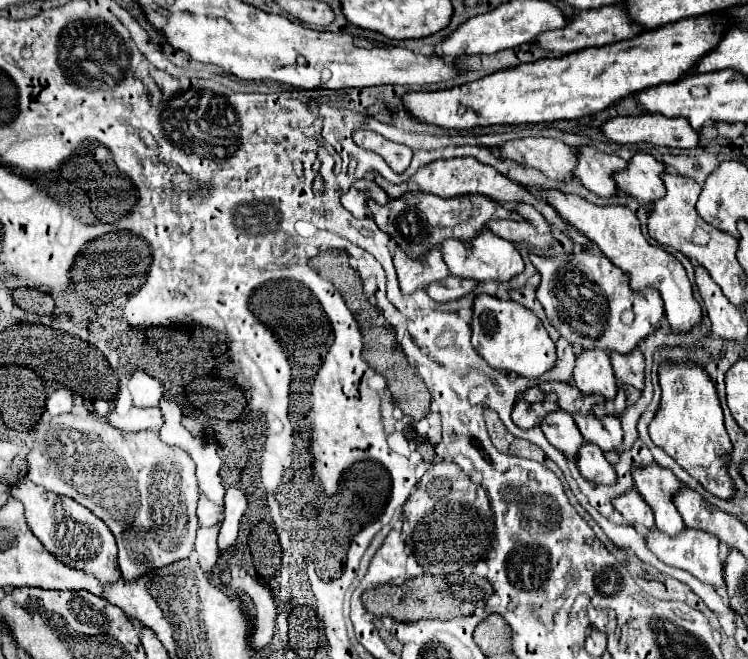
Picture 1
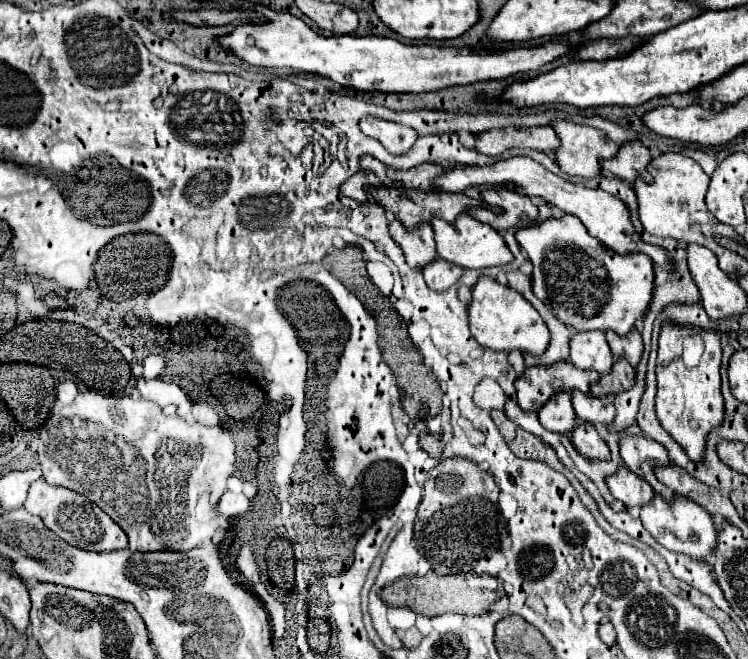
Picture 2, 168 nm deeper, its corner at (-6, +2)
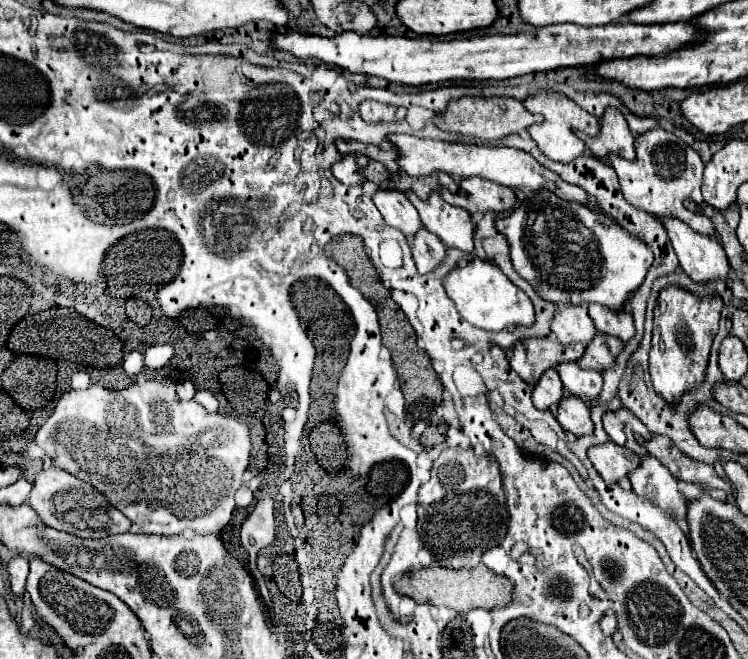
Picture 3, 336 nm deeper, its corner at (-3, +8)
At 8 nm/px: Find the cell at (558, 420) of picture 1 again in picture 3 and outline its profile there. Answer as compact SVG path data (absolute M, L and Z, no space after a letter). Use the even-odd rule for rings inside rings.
M549 369L549 373L545 373L545 377L541 377L537 387L533 389L533 403L541 411L551 411L559 405L559 401L563 399L563 393L565 391L559 379L559 373L555 369Z

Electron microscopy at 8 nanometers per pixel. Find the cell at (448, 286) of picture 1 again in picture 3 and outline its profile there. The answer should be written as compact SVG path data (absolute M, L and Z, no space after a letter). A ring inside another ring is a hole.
M427 229L417 231L417 235L411 241L411 247L413 247L413 259L417 265L417 271L421 275L437 269L437 265L441 265L443 259L447 257L447 247L441 245L439 237L429 233Z

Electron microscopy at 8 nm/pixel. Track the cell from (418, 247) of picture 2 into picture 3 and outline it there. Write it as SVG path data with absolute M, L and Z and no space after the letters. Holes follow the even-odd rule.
M379 189L373 195L373 203L379 209L379 213L383 215L385 223L399 229L407 237L413 237L417 233L417 229L423 227L415 205L399 191Z

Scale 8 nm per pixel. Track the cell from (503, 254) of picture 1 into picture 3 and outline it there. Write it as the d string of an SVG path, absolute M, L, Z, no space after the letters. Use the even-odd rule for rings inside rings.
M409 193L409 201L417 207L423 227L435 233L447 247L465 253L473 251L475 223L465 209L449 205L439 193L433 193L429 201L421 201L415 193Z

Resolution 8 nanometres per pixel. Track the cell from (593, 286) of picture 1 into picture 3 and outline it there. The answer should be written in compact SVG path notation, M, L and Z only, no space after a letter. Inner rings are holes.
M549 191L537 193L533 199L523 201L509 217L495 223L511 247L511 263L515 271L537 291L537 295L555 305L591 305L599 303L607 309L621 311L629 293L637 291L643 283L649 267L653 265L651 249L611 221L605 213L593 213L579 203L561 203L561 199Z

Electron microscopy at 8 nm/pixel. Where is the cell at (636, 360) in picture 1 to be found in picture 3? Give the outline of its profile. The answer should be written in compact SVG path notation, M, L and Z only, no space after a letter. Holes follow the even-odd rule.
M589 305L589 317L593 317L593 323L599 333L611 335L627 343L635 335L633 317L625 311L613 313L611 309L605 309L603 305Z

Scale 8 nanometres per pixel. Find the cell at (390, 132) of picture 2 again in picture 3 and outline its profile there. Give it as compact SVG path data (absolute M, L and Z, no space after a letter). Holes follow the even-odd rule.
M363 101L359 105L361 119L369 123L385 123L385 121L401 121L405 119L405 109L403 107L393 107L393 105L383 105L377 101Z

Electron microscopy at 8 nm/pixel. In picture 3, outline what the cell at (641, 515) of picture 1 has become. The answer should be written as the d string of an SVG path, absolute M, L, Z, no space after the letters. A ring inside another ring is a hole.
M609 441L597 447L589 449L589 459L593 467L599 471L599 475L609 483L619 483L621 479L627 479L633 469L639 465L639 457L631 453L625 447L619 447L617 443Z

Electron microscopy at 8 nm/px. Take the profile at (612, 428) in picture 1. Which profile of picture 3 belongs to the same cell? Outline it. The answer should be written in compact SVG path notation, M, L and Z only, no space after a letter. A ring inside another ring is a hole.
M565 363L557 367L563 387L569 395L585 397L587 401L595 401L603 389L603 377L599 371L581 369L577 363Z

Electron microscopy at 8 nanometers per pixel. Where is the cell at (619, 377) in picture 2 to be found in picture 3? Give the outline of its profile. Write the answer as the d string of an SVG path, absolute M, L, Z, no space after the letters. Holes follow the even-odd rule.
M597 335L585 349L585 355L581 361L577 361L577 365L581 369L597 369L597 371L605 371L611 369L619 357L619 353L623 351L621 341L617 341L615 337L603 337Z

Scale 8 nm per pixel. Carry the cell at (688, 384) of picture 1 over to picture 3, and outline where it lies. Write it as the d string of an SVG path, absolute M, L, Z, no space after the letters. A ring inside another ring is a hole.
M665 287L659 293L655 307L655 325L653 325L653 345L649 353L649 373L655 387L655 393L673 407L683 393L697 389L705 381L709 351L713 337L719 331L723 301L719 297L697 299L681 287Z

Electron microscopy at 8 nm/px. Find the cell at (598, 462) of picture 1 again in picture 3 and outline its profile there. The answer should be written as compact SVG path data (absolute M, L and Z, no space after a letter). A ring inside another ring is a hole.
M567 395L561 399L557 409L557 421L567 433L575 437L593 435L593 421L589 417L589 407L585 401L579 401L579 397Z

